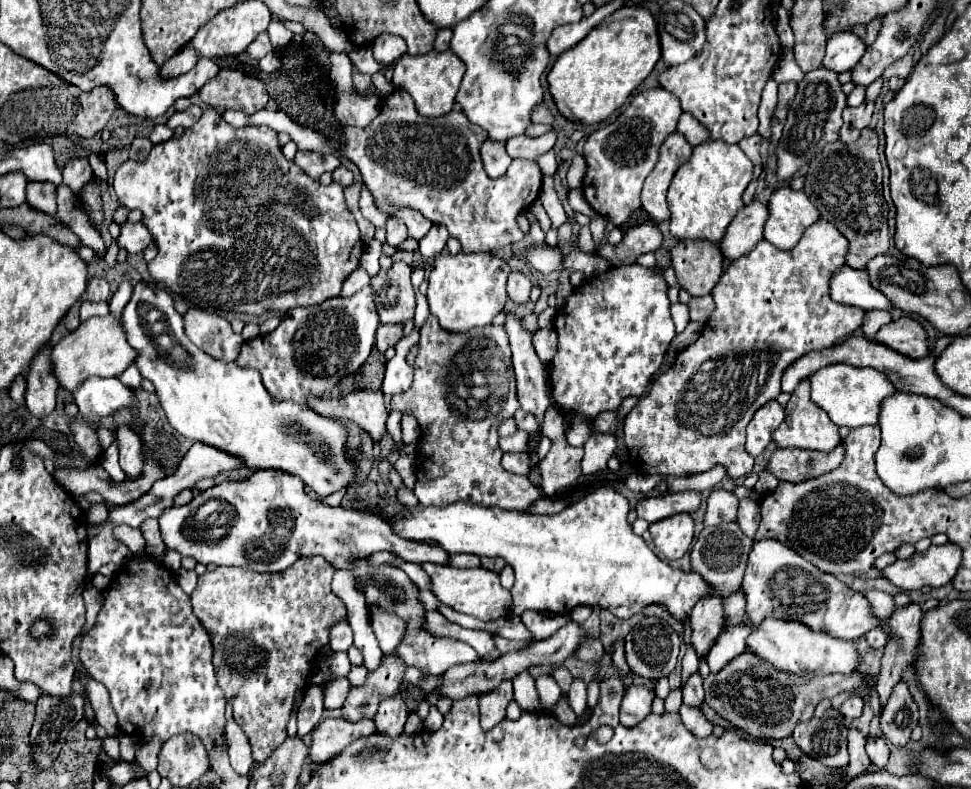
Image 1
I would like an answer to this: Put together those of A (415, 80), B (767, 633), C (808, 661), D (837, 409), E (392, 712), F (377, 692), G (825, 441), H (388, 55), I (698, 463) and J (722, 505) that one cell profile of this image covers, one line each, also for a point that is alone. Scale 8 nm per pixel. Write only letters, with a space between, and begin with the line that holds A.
A
B C
D
E
F
G
H
I
J

